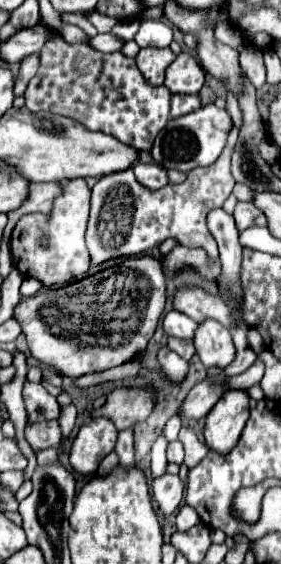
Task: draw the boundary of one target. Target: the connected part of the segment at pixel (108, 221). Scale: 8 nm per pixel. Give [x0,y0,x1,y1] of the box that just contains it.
[85,149,235,265]

